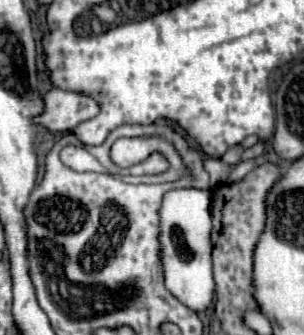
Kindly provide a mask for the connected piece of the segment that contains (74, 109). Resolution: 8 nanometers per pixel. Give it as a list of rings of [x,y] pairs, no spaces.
[[[50,89],[42,101],[44,111],[32,117],[32,121],[50,133],[70,133],[78,123],[98,115],[96,101],[80,93]]]

